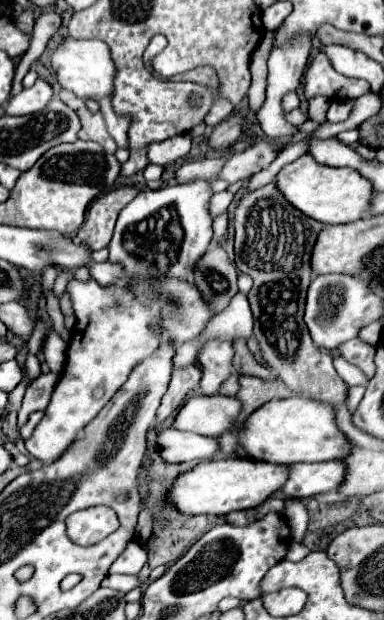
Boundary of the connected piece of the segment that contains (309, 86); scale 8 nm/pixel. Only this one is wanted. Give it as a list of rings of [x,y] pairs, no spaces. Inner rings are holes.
[[[316,54],[306,72],[304,92],[306,92],[306,98],[322,94],[326,98],[350,100],[350,98],[358,98],[366,94],[368,82],[358,78],[348,78],[336,72],[326,54]]]

